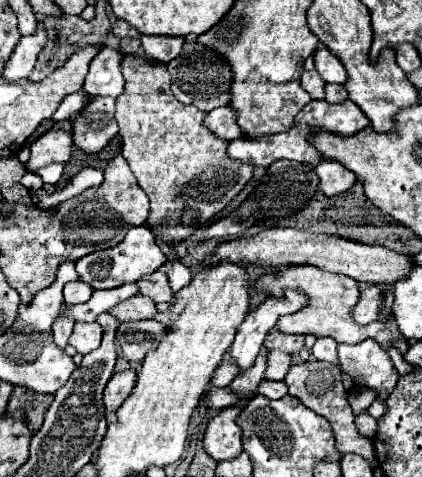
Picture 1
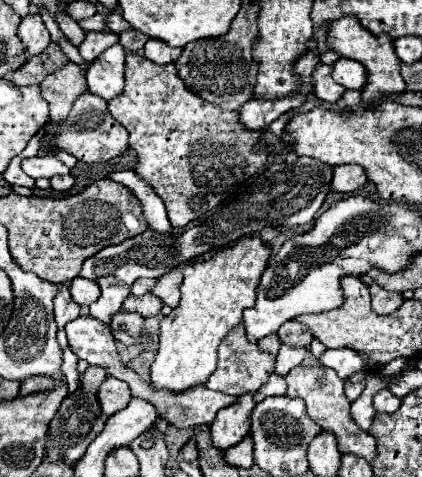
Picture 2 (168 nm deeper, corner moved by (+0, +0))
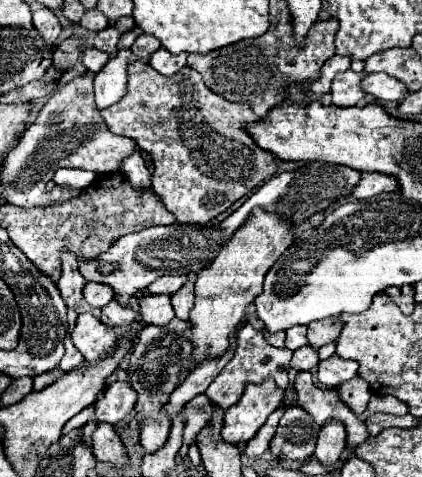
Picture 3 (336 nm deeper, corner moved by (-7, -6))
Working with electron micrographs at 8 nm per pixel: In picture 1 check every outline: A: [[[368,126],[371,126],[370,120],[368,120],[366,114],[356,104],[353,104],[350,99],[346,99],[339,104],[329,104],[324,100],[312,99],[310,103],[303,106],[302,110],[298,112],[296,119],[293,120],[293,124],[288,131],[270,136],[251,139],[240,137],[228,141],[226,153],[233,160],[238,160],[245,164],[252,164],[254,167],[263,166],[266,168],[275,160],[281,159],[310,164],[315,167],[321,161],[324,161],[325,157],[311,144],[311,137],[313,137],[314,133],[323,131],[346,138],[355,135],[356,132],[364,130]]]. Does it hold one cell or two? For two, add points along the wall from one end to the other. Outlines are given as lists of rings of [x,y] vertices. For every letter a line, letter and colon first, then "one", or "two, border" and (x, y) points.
A: one

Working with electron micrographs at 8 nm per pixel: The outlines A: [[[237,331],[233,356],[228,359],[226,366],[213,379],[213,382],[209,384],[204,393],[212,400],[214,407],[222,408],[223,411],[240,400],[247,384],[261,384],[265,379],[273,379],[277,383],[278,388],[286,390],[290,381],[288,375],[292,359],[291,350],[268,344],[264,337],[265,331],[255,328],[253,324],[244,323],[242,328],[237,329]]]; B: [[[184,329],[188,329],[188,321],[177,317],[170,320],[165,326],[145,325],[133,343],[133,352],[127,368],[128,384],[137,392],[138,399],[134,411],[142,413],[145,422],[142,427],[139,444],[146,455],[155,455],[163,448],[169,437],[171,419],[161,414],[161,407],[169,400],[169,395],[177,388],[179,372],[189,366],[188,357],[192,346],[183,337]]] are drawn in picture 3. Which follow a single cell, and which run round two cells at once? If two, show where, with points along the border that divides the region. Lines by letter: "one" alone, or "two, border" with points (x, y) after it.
A: one
B: one

